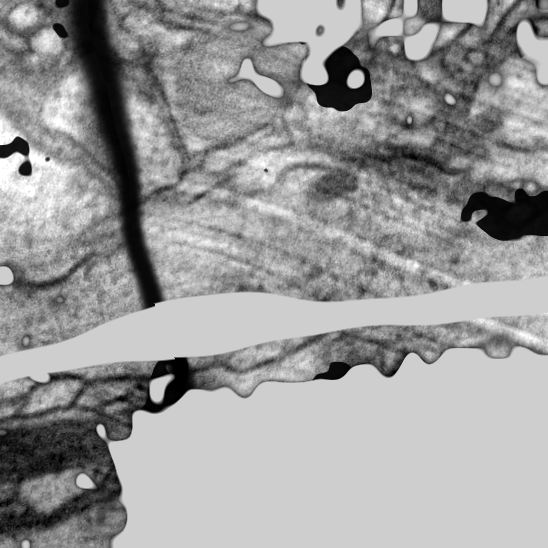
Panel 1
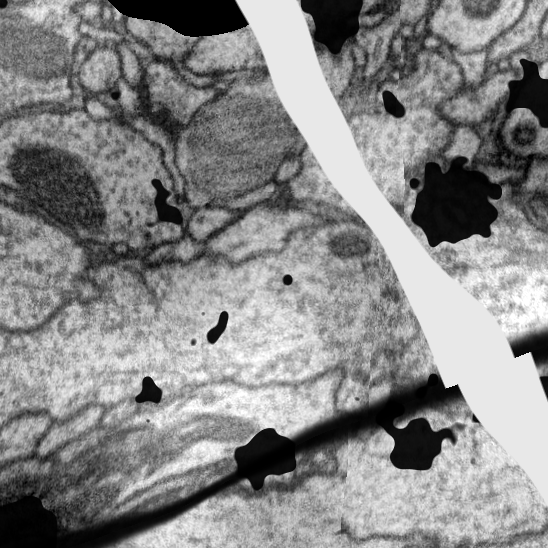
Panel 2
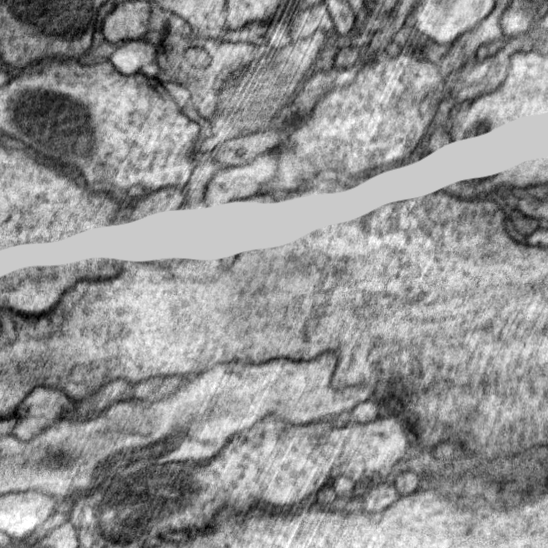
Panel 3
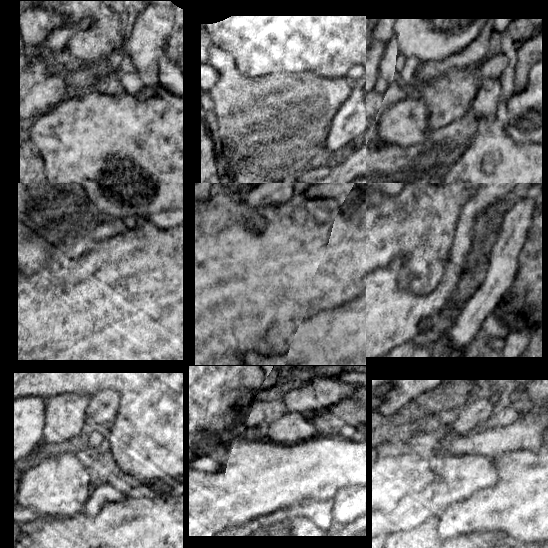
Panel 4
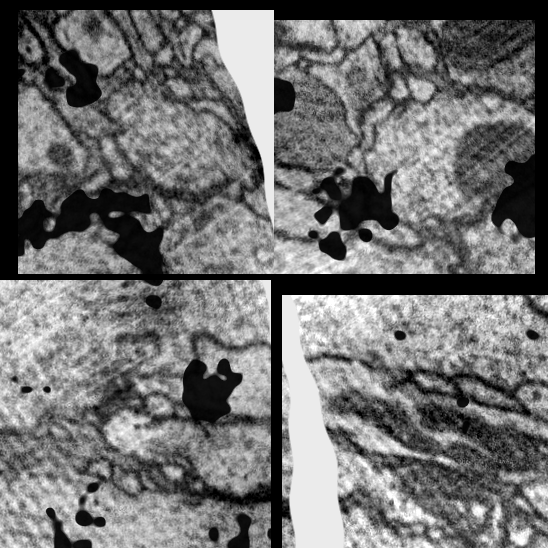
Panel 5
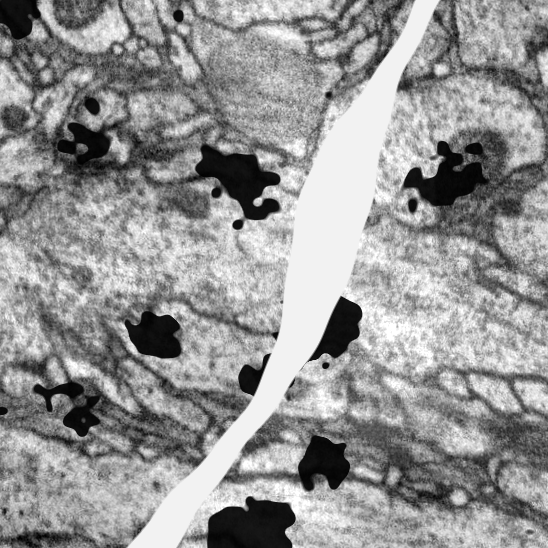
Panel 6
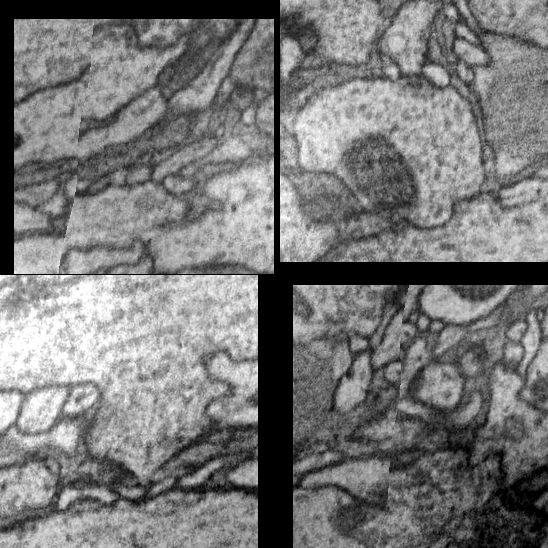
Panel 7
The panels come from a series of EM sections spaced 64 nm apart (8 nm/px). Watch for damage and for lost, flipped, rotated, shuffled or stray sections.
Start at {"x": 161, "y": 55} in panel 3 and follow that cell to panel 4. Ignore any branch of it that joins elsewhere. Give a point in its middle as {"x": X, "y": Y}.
{"x": 205, "y": 77}

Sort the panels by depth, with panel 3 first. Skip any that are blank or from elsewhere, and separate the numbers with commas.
3, 5, 2, 1, 6, 7, 4

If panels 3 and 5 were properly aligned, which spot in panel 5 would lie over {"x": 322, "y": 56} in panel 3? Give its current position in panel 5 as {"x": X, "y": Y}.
{"x": 211, "y": 84}

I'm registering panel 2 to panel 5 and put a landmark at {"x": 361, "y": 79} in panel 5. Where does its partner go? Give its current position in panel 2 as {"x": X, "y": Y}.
{"x": 167, "y": 102}

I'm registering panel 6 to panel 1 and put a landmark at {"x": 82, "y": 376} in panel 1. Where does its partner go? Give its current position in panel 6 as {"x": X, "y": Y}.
{"x": 509, "y": 373}

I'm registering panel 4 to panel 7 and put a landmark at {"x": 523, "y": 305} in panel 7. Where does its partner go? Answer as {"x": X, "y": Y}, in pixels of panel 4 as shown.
{"x": 499, "y": 43}

